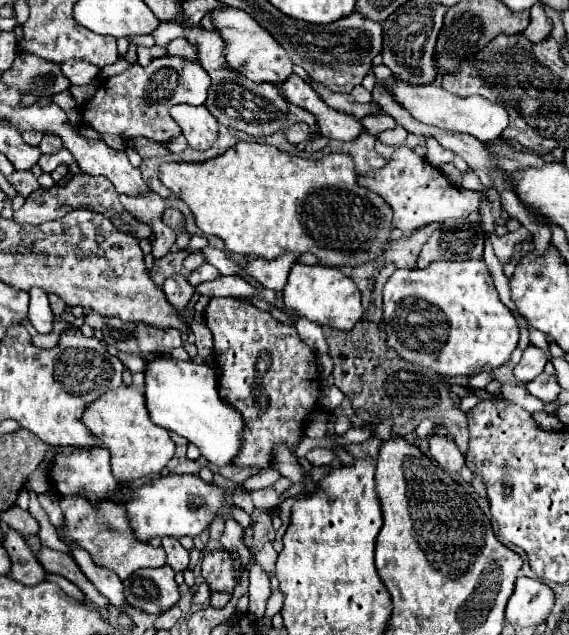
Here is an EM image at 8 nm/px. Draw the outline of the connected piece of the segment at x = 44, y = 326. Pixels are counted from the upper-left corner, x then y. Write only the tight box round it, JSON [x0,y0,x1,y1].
[29,289,55,333]

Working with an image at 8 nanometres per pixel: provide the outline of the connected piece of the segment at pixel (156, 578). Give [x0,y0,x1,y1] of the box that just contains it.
[123,565,179,615]

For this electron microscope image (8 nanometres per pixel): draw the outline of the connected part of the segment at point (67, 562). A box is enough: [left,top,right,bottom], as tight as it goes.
[37,547,109,607]

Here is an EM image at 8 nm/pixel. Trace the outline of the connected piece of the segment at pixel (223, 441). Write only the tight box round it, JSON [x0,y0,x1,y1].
[145,357,245,467]

